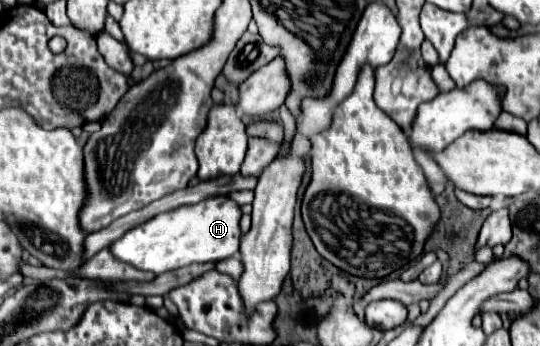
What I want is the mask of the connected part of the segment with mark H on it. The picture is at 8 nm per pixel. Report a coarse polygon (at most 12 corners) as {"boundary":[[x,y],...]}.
{"boundary":[[227,195],[161,213],[111,253],[161,275],[239,251]]}

